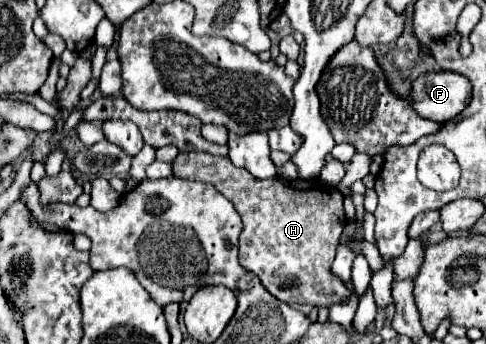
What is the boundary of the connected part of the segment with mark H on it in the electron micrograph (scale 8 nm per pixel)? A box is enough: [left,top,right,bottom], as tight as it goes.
[172,151,350,307]

